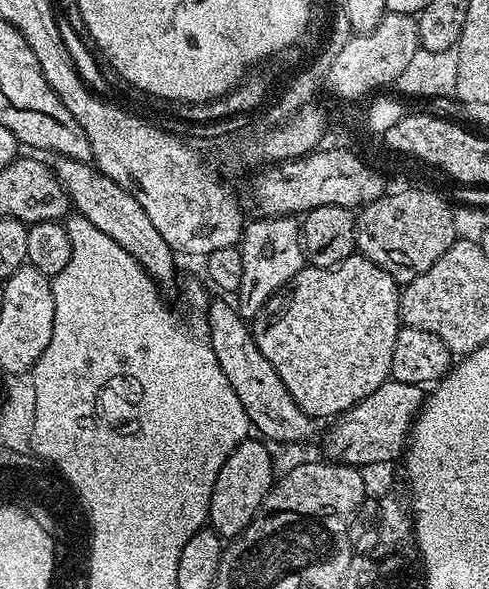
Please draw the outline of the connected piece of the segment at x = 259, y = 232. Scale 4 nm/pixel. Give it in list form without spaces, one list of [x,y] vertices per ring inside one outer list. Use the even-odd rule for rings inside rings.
[[[296,216],[263,217],[246,224],[239,242],[243,255],[243,283],[235,294],[237,312],[252,319],[266,308],[276,289],[284,290],[293,276],[306,268],[305,250],[301,247],[301,226]]]

